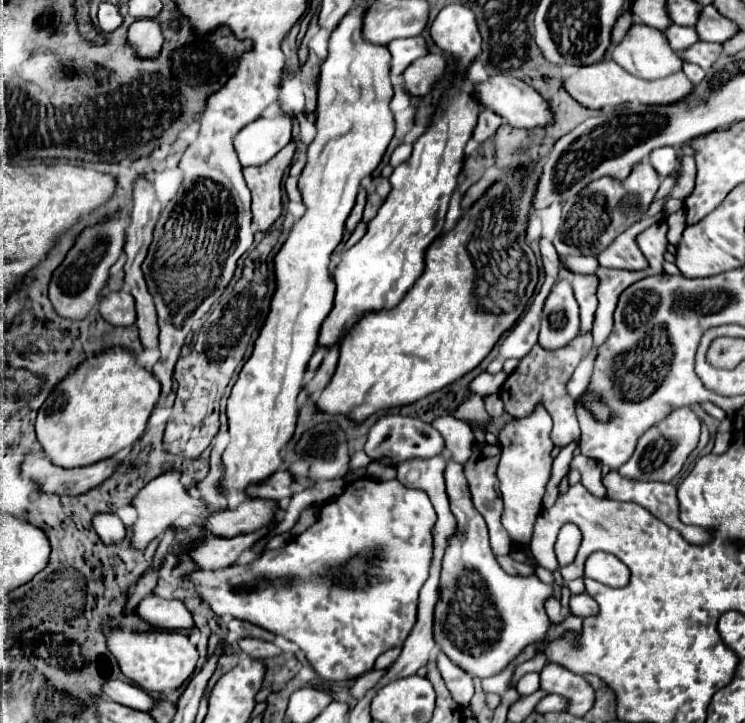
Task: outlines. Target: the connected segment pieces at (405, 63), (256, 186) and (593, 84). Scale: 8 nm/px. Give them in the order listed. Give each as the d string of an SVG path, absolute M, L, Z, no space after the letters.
M421 35L413 37L413 39L401 39L401 41L391 41L389 43L389 51L393 55L391 61L391 75L401 75L405 71L405 67L409 67L415 59L427 55L427 43Z
M291 141L269 163L261 165L261 171L245 171L243 175L253 195L253 203L251 203L253 223L261 233L265 233L279 219L283 211L281 181L283 181L285 169L291 165L295 149L297 149L297 143Z
M603 61L591 67L583 67L577 75L565 79L565 89L567 93L577 99L579 103L583 103L585 107L591 109L603 109L609 105L619 105L625 101L637 101L643 105L671 105L671 103L679 103L681 99L685 99L687 95L693 93L695 85L687 79L687 75L683 71L677 71L669 77L661 77L661 79L639 79L631 73L627 73L621 65L617 65L615 61Z

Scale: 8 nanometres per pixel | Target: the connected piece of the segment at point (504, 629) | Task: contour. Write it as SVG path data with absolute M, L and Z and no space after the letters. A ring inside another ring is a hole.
M449 459L445 483L451 511L459 519L459 531L443 557L441 593L435 607L435 643L455 665L473 677L485 679L501 673L527 645L545 639L551 627L545 601L553 597L553 587L537 575L513 577L499 567L489 547L485 519L471 501L463 465Z

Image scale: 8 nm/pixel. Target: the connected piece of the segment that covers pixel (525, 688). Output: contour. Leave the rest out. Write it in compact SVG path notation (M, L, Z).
M535 675L535 677L523 677L522 684L517 684L517 691L523 697L535 693L537 689L539 689L539 675Z

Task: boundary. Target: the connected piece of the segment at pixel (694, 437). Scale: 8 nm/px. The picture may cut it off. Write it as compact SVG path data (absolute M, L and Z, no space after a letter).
M691 407L673 409L663 421L659 421L639 437L631 459L619 467L619 473L627 475L629 479L663 481L663 483L671 481L681 471L689 453L697 447L699 431L701 431L701 421L691 411Z

